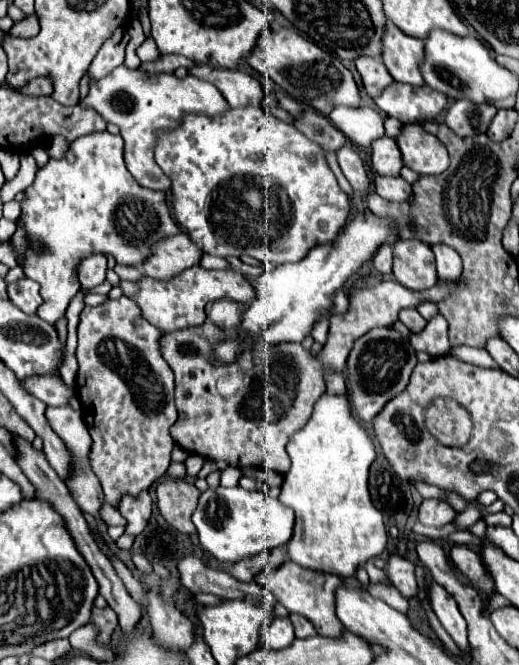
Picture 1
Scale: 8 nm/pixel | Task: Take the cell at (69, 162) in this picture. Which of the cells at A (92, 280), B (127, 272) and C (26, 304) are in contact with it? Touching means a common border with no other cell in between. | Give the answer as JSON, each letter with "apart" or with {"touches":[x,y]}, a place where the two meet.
{"A":{"touches":[80,260]},"B":{"touches":[129,265]},"C":{"touches":[39,292]}}

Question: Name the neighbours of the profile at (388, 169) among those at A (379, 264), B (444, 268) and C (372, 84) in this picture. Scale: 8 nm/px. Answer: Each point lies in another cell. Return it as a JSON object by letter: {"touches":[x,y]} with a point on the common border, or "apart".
{"A":"apart","B":"apart","C":"apart"}

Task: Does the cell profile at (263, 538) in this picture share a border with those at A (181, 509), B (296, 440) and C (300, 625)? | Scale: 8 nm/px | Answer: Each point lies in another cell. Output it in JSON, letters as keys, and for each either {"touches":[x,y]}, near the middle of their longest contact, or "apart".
{"A":{"touches":[192,513]},"B":{"touches":[294,517]},"C":"apart"}

